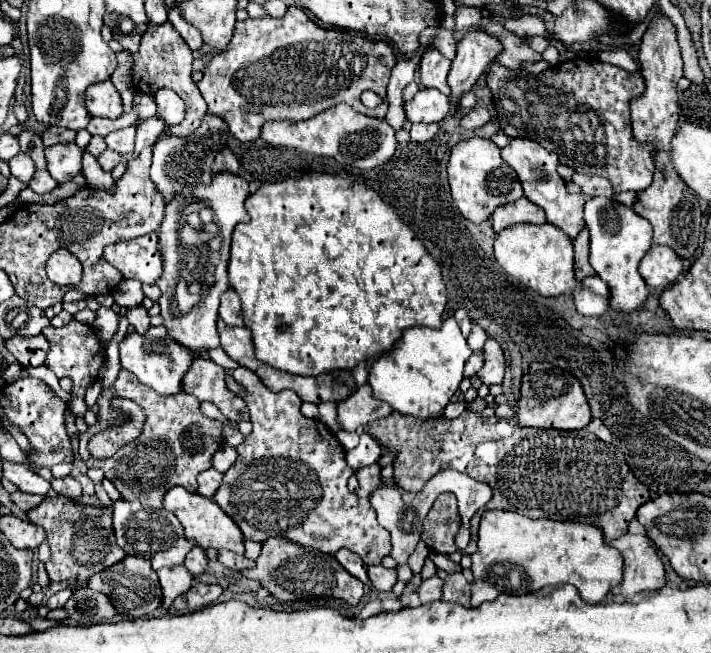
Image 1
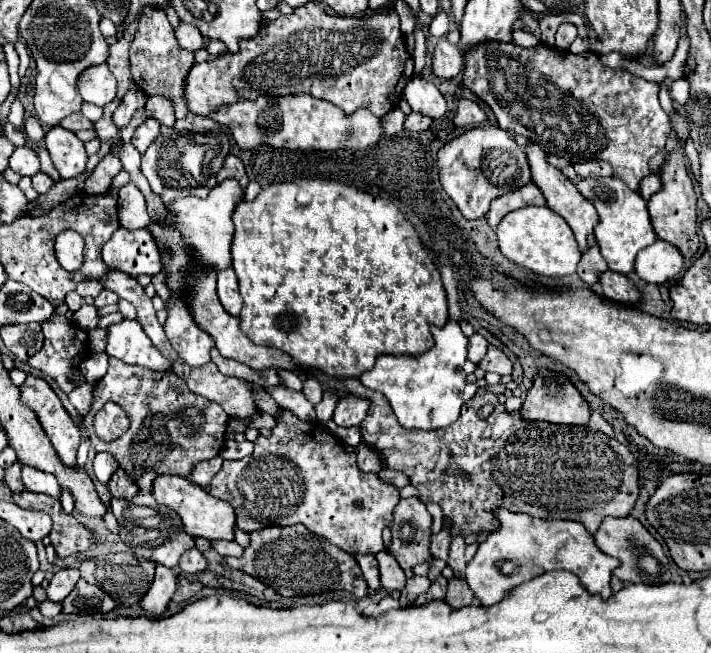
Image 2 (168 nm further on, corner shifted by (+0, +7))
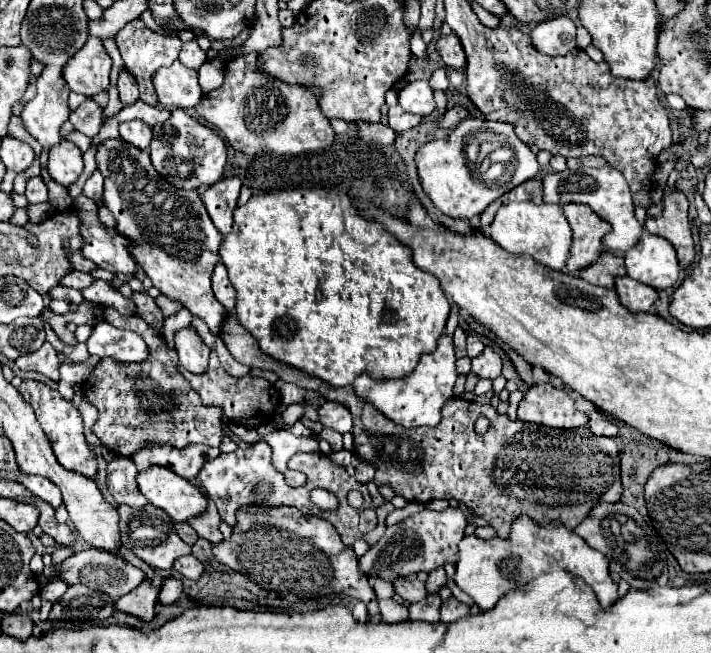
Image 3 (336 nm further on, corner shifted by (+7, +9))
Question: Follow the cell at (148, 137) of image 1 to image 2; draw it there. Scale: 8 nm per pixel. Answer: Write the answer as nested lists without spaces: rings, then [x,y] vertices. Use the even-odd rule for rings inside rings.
[[[148,118],[144,124],[140,124],[140,126],[136,128],[134,138],[132,138],[132,146],[134,146],[140,154],[144,154],[144,152],[148,150],[148,146],[158,138],[158,134],[160,134],[160,122]]]

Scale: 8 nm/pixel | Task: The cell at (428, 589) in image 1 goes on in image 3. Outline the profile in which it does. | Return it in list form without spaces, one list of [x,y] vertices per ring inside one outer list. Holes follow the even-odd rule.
[[[437,592],[427,594],[425,600],[421,602],[413,602],[409,606],[409,618],[411,620],[425,620],[425,622],[437,622],[439,620],[439,606],[441,606],[441,598]]]

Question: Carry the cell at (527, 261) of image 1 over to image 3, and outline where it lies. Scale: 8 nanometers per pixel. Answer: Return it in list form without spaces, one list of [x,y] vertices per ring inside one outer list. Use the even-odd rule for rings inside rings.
[[[511,202],[505,204],[497,214],[489,228],[489,236],[507,252],[511,254],[527,254],[535,262],[551,268],[561,270],[565,266],[569,246],[571,246],[571,228],[567,218],[563,216],[561,206],[557,204],[531,204],[531,202]]]

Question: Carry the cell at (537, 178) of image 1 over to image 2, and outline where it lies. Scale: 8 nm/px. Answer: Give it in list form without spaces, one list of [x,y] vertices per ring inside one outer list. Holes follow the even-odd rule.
[[[528,144],[526,146],[526,156],[528,156],[528,162],[530,162],[530,170],[532,170],[532,182],[540,186],[544,198],[546,198],[546,204],[548,208],[552,208],[554,212],[558,212],[568,224],[570,228],[574,230],[576,234],[576,240],[578,240],[578,246],[582,252],[588,250],[588,236],[594,234],[594,226],[598,224],[598,212],[596,208],[592,206],[592,202],[588,202],[578,190],[576,186],[554,166],[550,166],[546,162],[546,154],[544,150],[540,150],[536,144]]]

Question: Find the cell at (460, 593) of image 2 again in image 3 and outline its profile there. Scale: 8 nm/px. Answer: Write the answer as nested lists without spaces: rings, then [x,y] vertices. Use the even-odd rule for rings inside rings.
[[[451,596],[449,600],[445,600],[441,604],[441,622],[449,624],[449,622],[455,622],[455,620],[467,616],[467,614],[469,614],[469,606],[459,602],[455,596]]]

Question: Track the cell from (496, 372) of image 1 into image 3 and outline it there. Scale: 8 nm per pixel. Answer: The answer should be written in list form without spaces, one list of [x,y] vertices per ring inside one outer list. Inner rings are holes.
[[[485,348],[477,358],[473,358],[473,372],[479,378],[495,380],[501,376],[501,356],[493,348]]]

